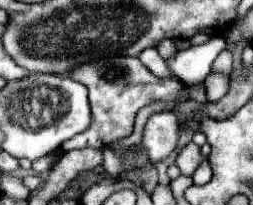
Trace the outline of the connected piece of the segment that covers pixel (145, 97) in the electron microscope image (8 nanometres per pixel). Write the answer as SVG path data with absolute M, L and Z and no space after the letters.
M104 57L104 61L88 61L78 65L76 69L66 71L66 77L72 77L74 81L80 81L90 91L90 107L94 113L94 121L90 129L80 133L78 137L72 137L62 145L62 151L68 149L80 149L80 147L94 147L102 149L112 145L118 139L128 137L134 131L134 117L136 113L146 107L152 101L164 101L172 105L182 95L188 95L188 99L206 105L206 89L204 85L184 85L178 79L160 79L152 75L138 57Z

